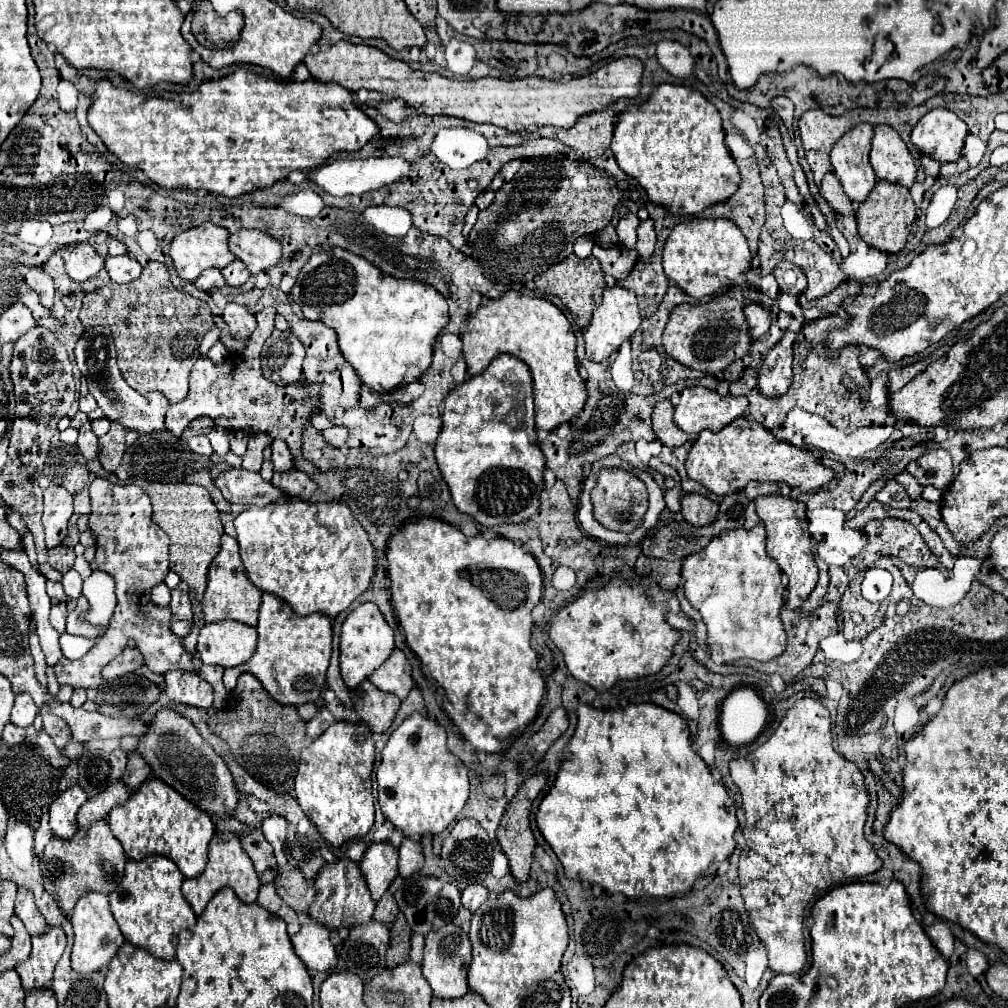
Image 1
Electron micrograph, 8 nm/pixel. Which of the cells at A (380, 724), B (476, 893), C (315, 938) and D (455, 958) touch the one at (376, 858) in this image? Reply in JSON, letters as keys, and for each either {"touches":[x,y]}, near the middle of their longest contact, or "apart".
{"A":"apart","B":"apart","C":"apart","D":"apart"}

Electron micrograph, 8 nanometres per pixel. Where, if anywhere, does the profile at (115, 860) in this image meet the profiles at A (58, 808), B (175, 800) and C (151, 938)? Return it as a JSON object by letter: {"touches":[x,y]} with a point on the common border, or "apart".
{"A":{"touches":[66,839]},"B":{"touches":[116,838]},"C":{"touches":[121,878]}}

